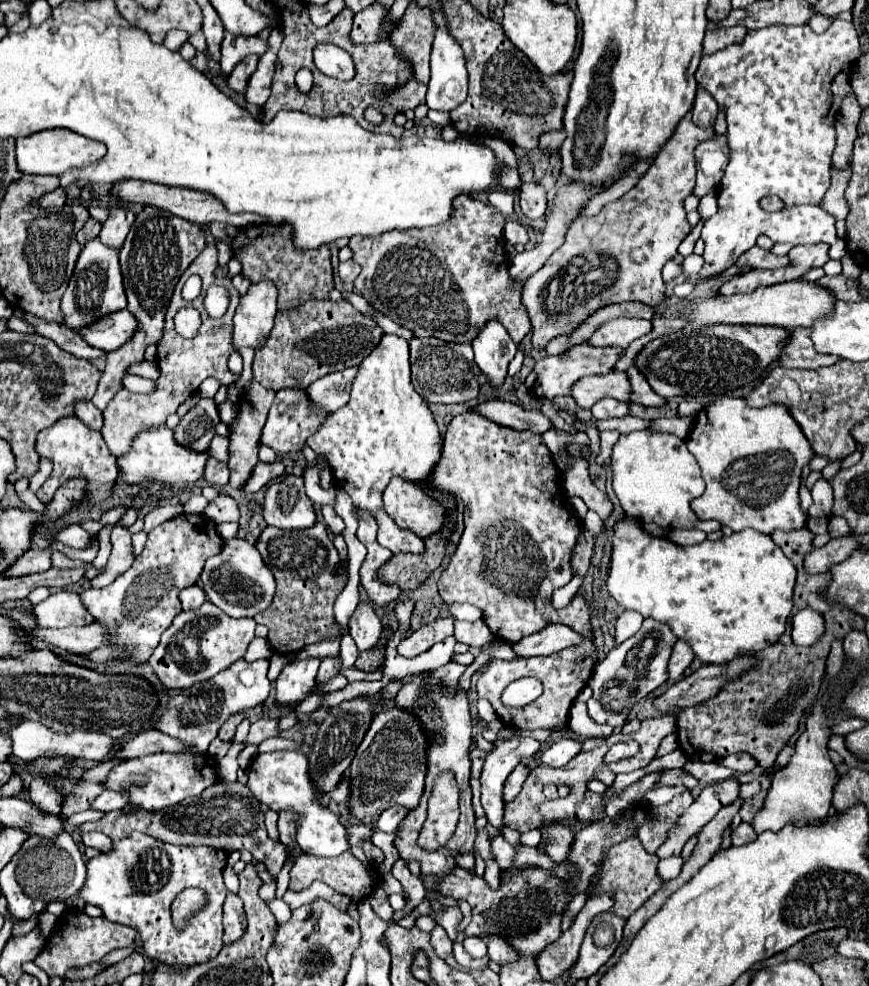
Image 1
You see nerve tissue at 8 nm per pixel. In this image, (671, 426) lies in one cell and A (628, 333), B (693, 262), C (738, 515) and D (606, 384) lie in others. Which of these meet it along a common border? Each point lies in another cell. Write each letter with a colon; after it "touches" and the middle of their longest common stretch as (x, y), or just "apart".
A: apart
B: apart
C: touches (691, 429)
D: apart

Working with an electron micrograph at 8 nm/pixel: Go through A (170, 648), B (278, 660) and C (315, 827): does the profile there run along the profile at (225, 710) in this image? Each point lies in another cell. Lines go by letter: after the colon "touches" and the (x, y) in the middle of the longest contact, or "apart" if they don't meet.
A: touches (208, 678)
B: touches (267, 673)
C: apart

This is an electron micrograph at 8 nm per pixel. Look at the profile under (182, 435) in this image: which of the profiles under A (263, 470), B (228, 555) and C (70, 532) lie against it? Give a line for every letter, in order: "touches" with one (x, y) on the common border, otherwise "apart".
A: apart
B: apart
C: apart

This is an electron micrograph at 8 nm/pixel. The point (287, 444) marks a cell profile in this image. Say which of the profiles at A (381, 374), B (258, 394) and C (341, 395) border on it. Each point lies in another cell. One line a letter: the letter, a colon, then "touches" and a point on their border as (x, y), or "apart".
A: touches (316, 430)
B: touches (266, 418)
C: touches (313, 402)

